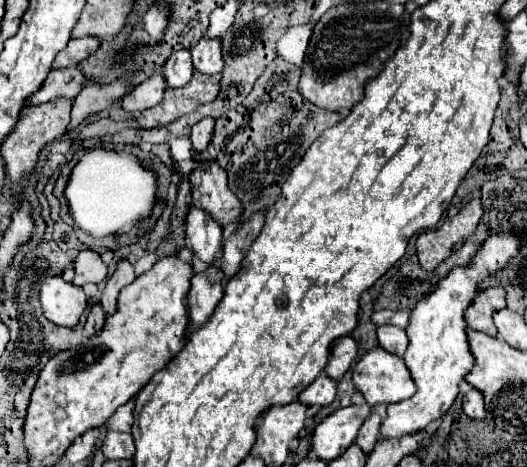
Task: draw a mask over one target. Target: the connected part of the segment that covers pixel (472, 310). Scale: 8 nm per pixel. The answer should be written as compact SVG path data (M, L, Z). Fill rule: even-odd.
M493 286L493 288L481 290L473 298L473 302L463 312L463 318L469 328L485 332L489 336L497 336L495 324L491 322L491 312L501 310L503 306L505 306L505 294L503 294L501 286Z

